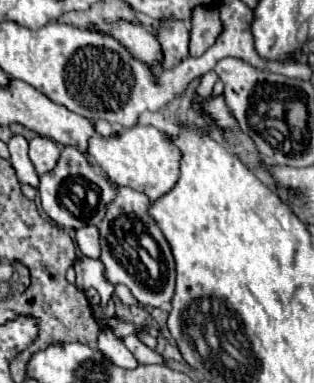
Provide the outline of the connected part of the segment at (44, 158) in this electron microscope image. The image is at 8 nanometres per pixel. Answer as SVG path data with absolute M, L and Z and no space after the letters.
M35 136L33 140L29 140L29 158L37 170L37 174L45 174L51 168L55 168L57 160L59 160L59 146L45 136Z

